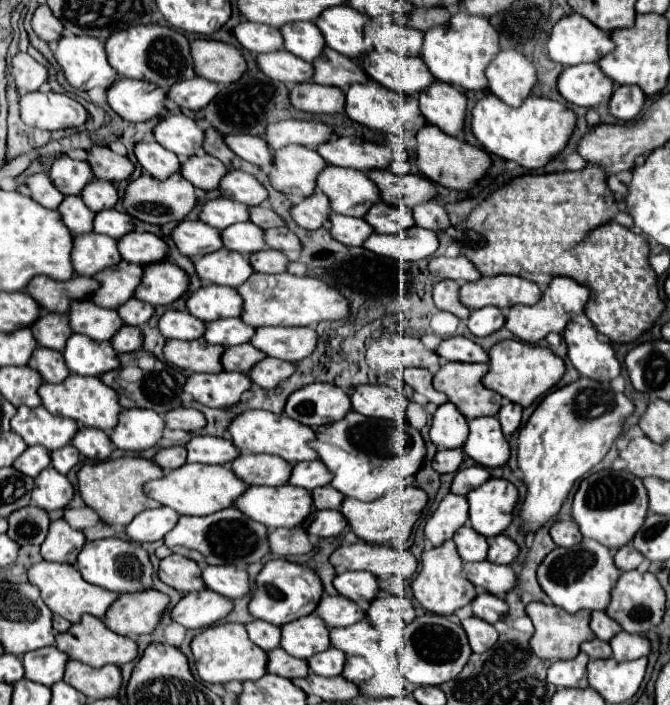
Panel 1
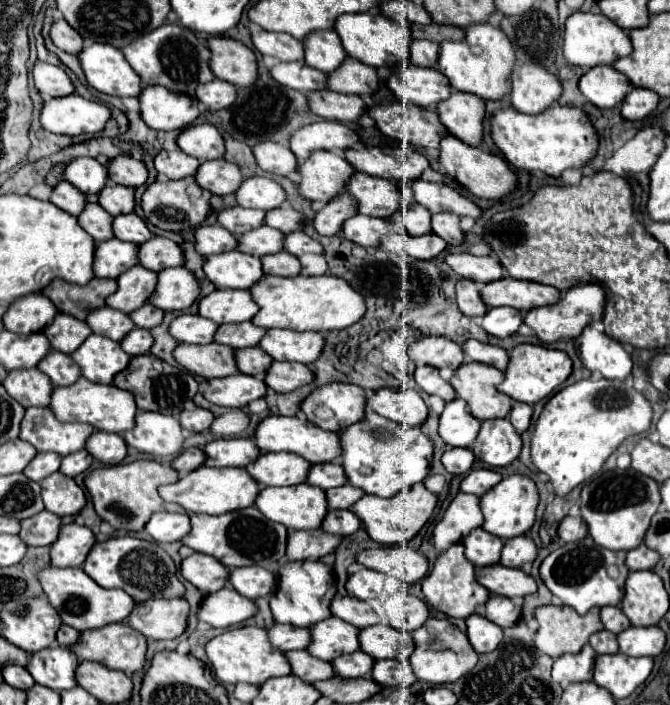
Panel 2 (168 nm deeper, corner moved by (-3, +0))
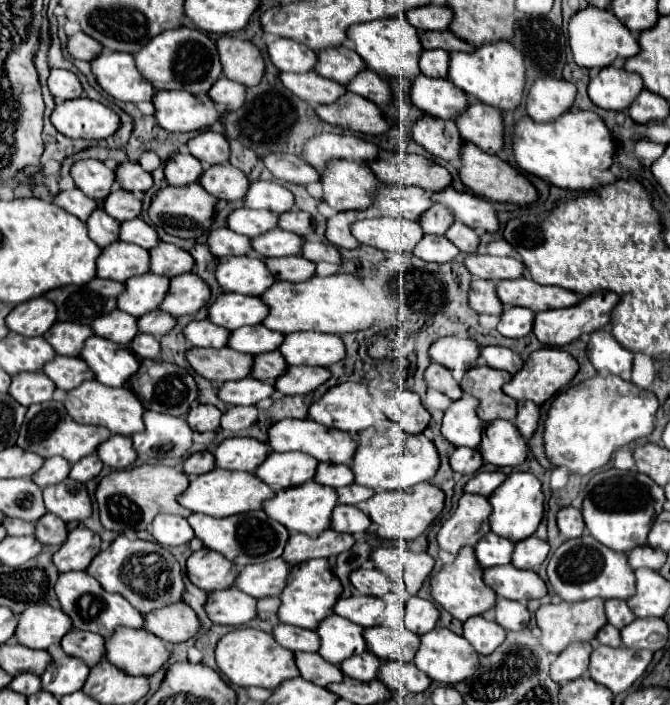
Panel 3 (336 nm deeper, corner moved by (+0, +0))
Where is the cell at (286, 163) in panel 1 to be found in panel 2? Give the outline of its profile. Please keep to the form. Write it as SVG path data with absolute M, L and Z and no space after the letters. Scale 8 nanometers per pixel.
M314 151L310 159L300 163L302 181L298 183L300 195L310 201L328 203L346 189L346 183L356 169L346 159L332 151Z

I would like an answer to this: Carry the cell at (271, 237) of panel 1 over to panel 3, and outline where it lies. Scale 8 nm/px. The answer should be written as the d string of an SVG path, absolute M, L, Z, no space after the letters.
M305 239L301 255L309 261L327 261L327 263L339 263L341 255L333 245L325 245L321 241L309 241Z

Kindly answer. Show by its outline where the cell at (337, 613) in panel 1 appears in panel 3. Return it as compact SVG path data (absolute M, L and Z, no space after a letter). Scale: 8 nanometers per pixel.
M353 595L347 599L339 599L335 603L335 613L363 627L375 627L383 623L383 607L385 603L377 597Z

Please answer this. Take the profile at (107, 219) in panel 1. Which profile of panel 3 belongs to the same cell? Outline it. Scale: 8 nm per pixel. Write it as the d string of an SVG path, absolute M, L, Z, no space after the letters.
M143 219L123 221L121 231L119 231L119 239L127 241L127 243L135 243L135 245L145 247L145 249L151 249L159 243L155 229L151 225L147 225Z

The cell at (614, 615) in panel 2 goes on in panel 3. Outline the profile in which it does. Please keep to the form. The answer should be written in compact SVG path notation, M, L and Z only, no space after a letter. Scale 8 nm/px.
M623 599L605 601L605 615L607 615L607 621L617 629L623 629L625 625L629 625L635 619L635 615L631 613L631 609L627 607Z

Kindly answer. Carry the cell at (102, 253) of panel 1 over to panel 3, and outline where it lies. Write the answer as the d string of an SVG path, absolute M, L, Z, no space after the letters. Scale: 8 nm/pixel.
M115 241L101 249L101 255L97 257L97 277L101 279L113 279L113 281L125 281L135 275L143 275L149 271L149 251L125 243Z

